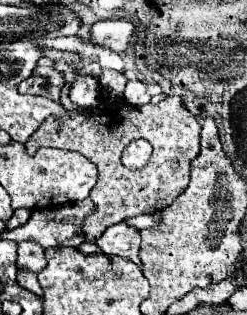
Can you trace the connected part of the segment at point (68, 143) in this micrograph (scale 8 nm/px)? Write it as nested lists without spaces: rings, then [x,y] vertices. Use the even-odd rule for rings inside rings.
[[[68,84],[62,88],[60,102],[74,112],[68,122],[58,122],[48,118],[38,132],[26,142],[28,154],[42,146],[52,148],[66,148],[76,150],[86,156],[90,162],[98,166],[98,182],[90,192],[90,198],[98,206],[94,214],[90,214],[84,224],[82,232],[88,240],[98,238],[106,226],[118,224],[128,216],[138,214],[152,214],[162,206],[168,206],[172,198],[176,198],[190,180],[190,162],[198,156],[198,136],[200,136],[200,122],[198,118],[188,112],[182,104],[180,96],[168,96],[158,104],[144,104],[144,106],[128,106],[123,101],[106,101],[103,99],[98,108],[78,108],[68,100]],[[136,138],[144,138],[154,146],[152,158],[142,170],[128,170],[120,162],[120,154],[124,148]]]

